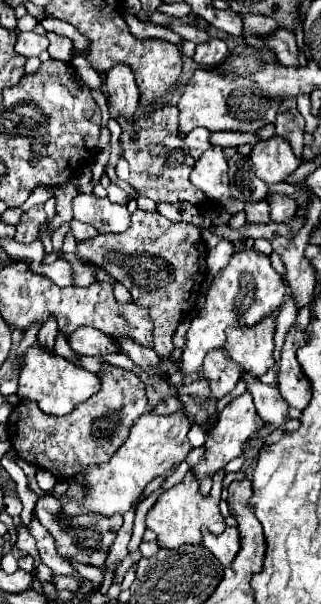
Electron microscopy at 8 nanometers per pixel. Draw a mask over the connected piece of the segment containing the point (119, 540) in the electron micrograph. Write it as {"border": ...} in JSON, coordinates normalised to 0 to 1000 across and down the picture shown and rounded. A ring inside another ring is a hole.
{"border":[[[393,848],[386,851],[386,868],[349,901],[349,914],[336,914],[336,927],[330,927],[330,940],[380,930],[399,921],[399,897],[411,887],[411,871],[417,871],[417,848]]]}

